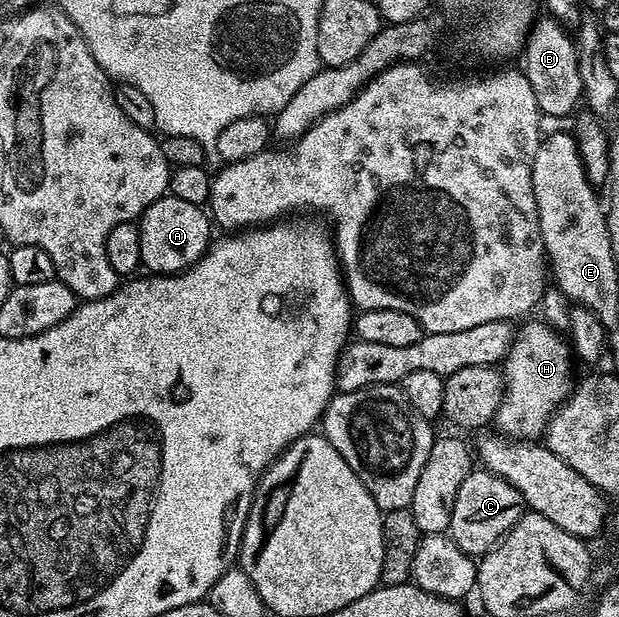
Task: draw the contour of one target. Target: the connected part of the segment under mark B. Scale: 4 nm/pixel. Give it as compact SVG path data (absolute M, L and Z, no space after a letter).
M544 17L541 23L540 20L533 22L528 39L524 42L523 59L522 70L526 81L530 81L530 89L534 89L534 97L538 97L541 116L548 118L549 115L552 119L568 114L571 116L577 110L576 105L581 104L584 86L578 73L576 41L569 28L551 17Z

